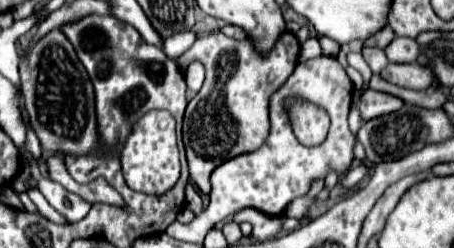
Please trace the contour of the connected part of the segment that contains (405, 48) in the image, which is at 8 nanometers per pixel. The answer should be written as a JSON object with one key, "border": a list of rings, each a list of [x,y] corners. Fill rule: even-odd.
{"border":[[[396,36],[386,48],[386,56],[390,62],[416,62],[416,58],[420,56],[420,46],[412,38]]]}

